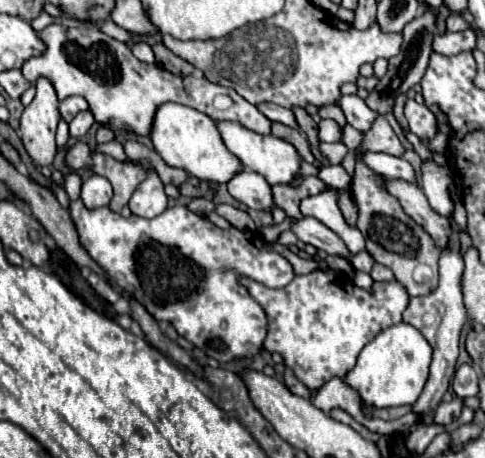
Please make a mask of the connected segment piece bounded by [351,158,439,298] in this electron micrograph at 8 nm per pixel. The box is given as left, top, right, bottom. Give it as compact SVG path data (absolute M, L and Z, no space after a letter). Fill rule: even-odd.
M357 158L355 174L351 180L351 194L359 208L357 228L367 240L367 250L373 254L375 262L387 264L395 278L403 284L407 294L413 296L427 296L437 288L437 248L433 248L433 240L429 234L417 226L409 216L403 212L399 200L387 192L377 176L361 158Z

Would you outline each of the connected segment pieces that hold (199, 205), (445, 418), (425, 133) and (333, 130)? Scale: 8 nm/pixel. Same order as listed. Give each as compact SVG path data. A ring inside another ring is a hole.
M193 198L193 200L187 204L187 208L189 208L191 212L197 212L199 216L207 216L207 214L211 214L211 212L213 212L215 204L205 198Z
M453 398L451 402L443 402L439 404L439 408L435 410L435 416L433 416L433 422L439 424L439 426L449 426L459 414L461 414L461 398Z
M407 100L405 104L405 116L409 120L409 130L417 134L419 138L431 138L437 132L435 116L429 110L423 110L423 104L417 104L415 100Z
M321 120L319 122L319 140L321 142L339 142L341 126L335 120Z

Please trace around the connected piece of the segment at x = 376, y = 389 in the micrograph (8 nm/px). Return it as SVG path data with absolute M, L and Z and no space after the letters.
M399 322L379 332L363 348L363 352L357 356L357 364L345 374L343 382L359 392L363 406L373 406L375 410L415 404L429 376L431 352L429 342L421 336L421 332L417 332L417 328Z

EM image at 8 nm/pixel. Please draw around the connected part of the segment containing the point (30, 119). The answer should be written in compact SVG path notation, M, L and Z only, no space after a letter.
M47 78L37 80L37 94L21 116L21 140L35 166L51 166L57 144L55 130L59 122L59 100Z

